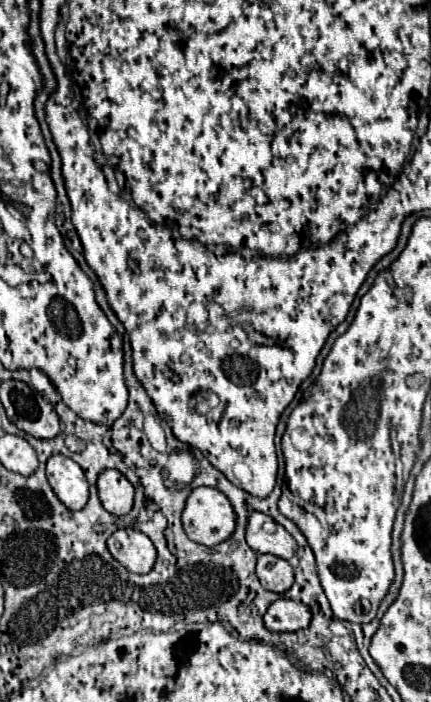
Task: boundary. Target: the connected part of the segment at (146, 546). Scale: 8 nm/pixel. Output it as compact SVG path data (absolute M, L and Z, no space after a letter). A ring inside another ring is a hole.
M136 528L132 530L116 530L108 538L110 554L130 572L144 574L156 562L156 548L150 538Z

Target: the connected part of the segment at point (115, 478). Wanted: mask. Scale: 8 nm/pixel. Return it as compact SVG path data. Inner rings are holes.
M102 470L98 476L98 496L102 506L116 516L128 514L132 510L132 498L134 498L134 488L126 476L118 470Z

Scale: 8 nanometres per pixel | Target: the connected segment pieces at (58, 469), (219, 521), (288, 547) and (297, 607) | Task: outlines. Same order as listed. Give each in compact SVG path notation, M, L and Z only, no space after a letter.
M54 454L46 464L46 476L54 494L70 510L80 510L88 502L88 482L86 476L72 458Z
M198 486L186 498L182 526L192 542L216 546L232 536L236 526L234 510L218 488Z
M252 512L246 524L246 542L258 554L274 554L280 558L292 558L296 550L294 538L264 512Z
M278 598L264 614L264 626L272 632L296 632L310 622L310 610L302 602Z

